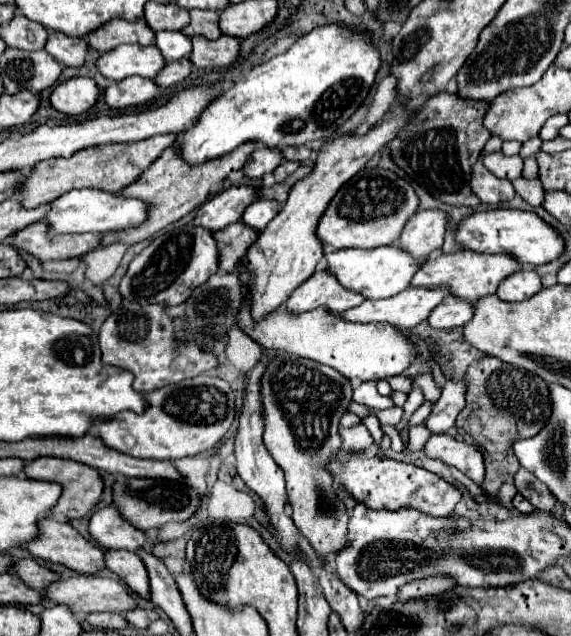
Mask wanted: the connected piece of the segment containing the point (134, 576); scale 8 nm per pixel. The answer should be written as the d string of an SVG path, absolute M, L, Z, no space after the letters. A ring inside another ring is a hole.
M106 549L104 551L104 565L114 571L134 593L148 599L148 579L146 579L146 567L142 559L134 551L126 549Z

